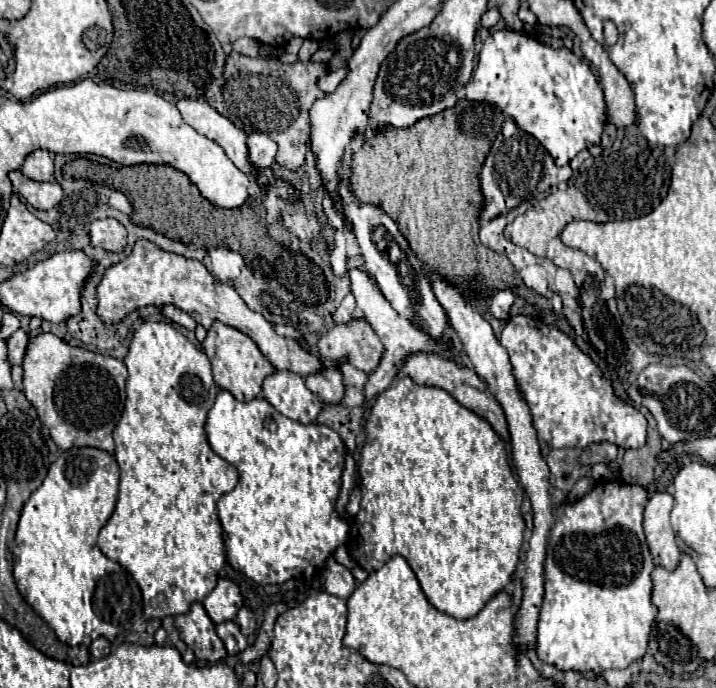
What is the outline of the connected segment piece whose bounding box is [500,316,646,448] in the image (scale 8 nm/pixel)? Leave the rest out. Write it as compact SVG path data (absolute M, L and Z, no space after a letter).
M514 316L502 330L500 344L508 350L514 376L532 410L538 438L550 448L586 448L590 442L614 442L620 448L646 444L646 418L630 402L616 398L610 380L558 328Z

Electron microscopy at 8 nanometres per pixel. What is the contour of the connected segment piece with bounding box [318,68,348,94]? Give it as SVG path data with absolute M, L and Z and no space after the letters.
M340 68L340 70L336 70L336 72L328 72L326 76L318 78L318 88L320 88L322 92L326 92L326 94L334 92L334 90L336 90L336 86L344 80L346 72L348 72L346 68Z

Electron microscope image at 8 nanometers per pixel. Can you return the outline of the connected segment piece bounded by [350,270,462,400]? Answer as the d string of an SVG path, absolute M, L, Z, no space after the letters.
M352 270L350 272L350 280L352 280L352 294L358 302L358 308L364 312L368 324L374 328L374 332L378 334L380 342L384 344L386 352L378 364L378 368L368 376L366 384L364 384L364 396L366 400L374 398L376 394L384 392L390 382L396 378L396 372L398 372L398 366L402 364L402 360L406 360L412 352L418 352L418 350L424 350L424 352L436 352L440 356L446 356L446 358L454 358L454 362L462 362L462 354L456 352L456 350L448 350L446 346L440 346L436 344L426 332L418 330L410 320L404 320L398 316L398 312L388 304L388 300L384 300L382 292L372 284L372 280L362 272L362 270Z

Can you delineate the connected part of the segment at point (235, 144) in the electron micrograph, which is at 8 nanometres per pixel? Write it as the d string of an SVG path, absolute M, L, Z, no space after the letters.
M182 98L176 102L176 108L180 110L186 124L190 124L196 132L208 136L210 140L218 142L226 156L240 168L244 174L252 176L254 168L248 160L248 146L246 146L246 134L236 128L228 118L218 114L210 104L202 100L190 100Z

